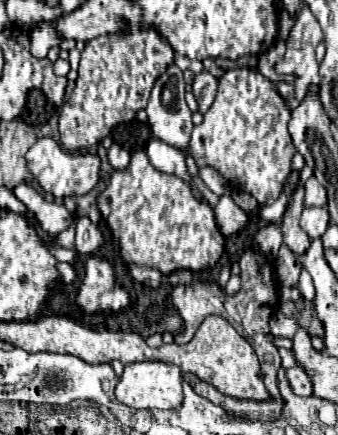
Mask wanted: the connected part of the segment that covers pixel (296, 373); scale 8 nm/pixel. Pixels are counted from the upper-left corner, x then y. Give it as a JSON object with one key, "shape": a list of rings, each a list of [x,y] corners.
{"shape":[[[292,367],[292,369],[286,371],[286,375],[288,375],[290,387],[292,387],[294,393],[298,393],[298,395],[312,395],[310,375],[302,367]]]}

